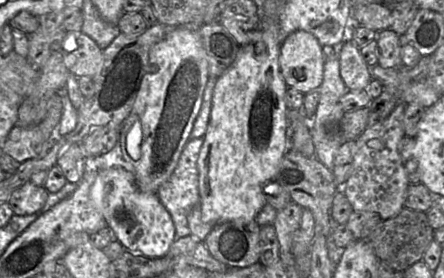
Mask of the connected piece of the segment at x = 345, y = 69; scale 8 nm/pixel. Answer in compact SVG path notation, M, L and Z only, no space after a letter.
M352 41L340 44L340 75L344 84L350 91L365 90L372 79L370 67Z

